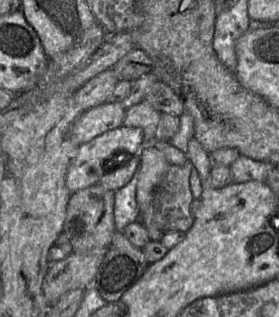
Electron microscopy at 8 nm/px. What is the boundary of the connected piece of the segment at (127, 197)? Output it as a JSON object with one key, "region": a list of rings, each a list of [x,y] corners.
{"region":[[[139,168],[132,179],[115,192],[114,220],[116,231],[123,231],[128,224],[140,219],[140,209],[136,200],[138,180]]]}

